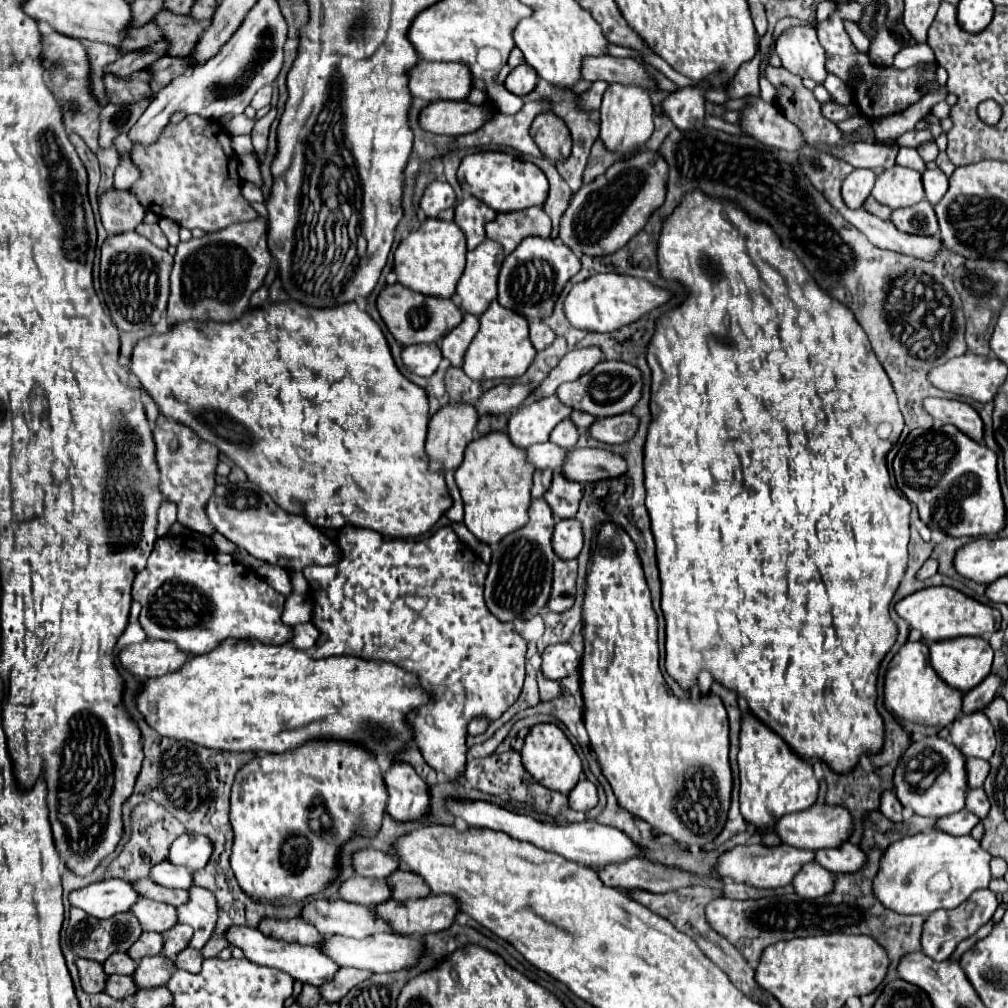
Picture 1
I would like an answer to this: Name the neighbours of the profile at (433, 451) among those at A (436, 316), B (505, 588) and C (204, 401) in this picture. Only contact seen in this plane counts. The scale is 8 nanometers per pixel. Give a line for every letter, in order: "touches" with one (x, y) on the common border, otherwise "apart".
A: apart
B: apart
C: touches (425, 451)

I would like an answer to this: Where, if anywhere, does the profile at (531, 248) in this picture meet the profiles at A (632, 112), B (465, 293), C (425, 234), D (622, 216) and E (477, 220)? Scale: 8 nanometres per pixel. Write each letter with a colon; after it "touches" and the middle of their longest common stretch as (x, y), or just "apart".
A: apart
B: touches (497, 277)
C: apart
D: touches (572, 250)
E: apart

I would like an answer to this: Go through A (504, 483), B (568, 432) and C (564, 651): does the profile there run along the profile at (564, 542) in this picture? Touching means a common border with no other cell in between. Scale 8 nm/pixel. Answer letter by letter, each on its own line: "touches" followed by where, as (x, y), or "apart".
A: apart
B: apart
C: apart

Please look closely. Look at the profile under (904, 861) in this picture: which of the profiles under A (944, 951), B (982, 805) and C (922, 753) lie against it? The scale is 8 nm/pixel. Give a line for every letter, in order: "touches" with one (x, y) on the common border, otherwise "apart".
A: touches (958, 905)
B: touches (973, 814)
C: touches (950, 814)

